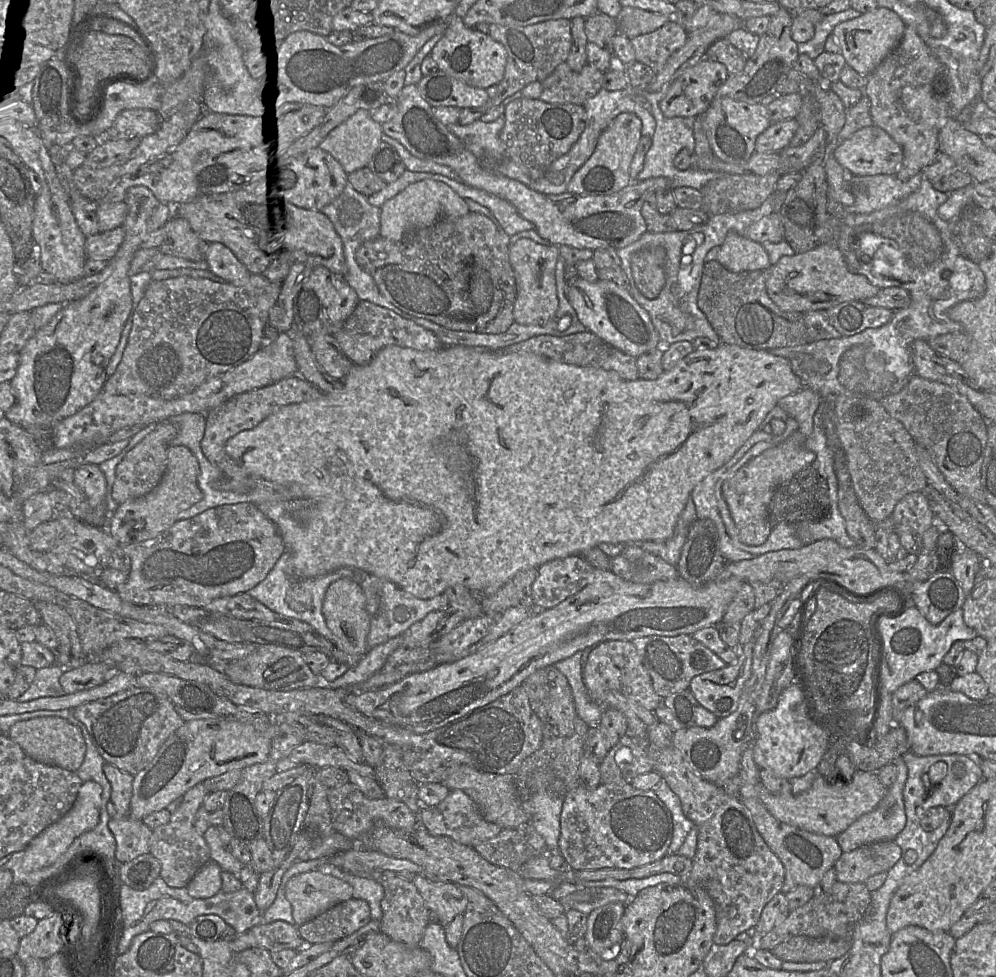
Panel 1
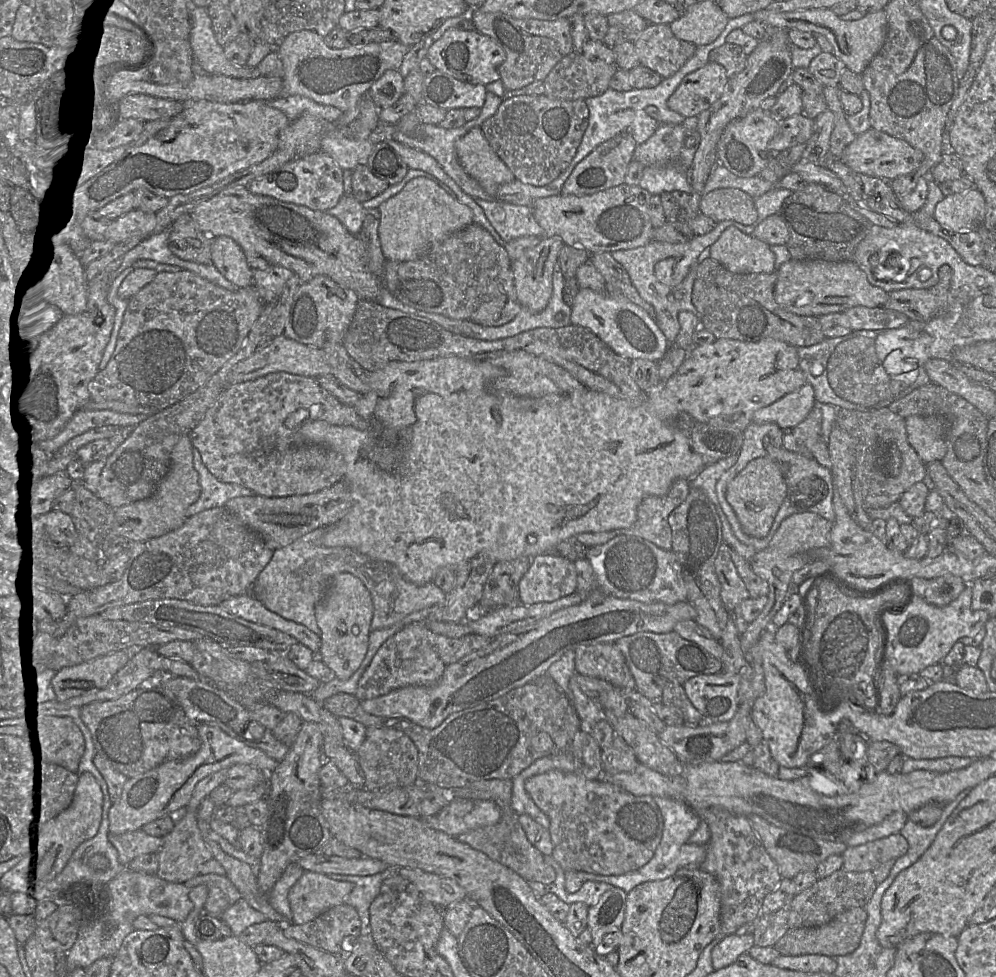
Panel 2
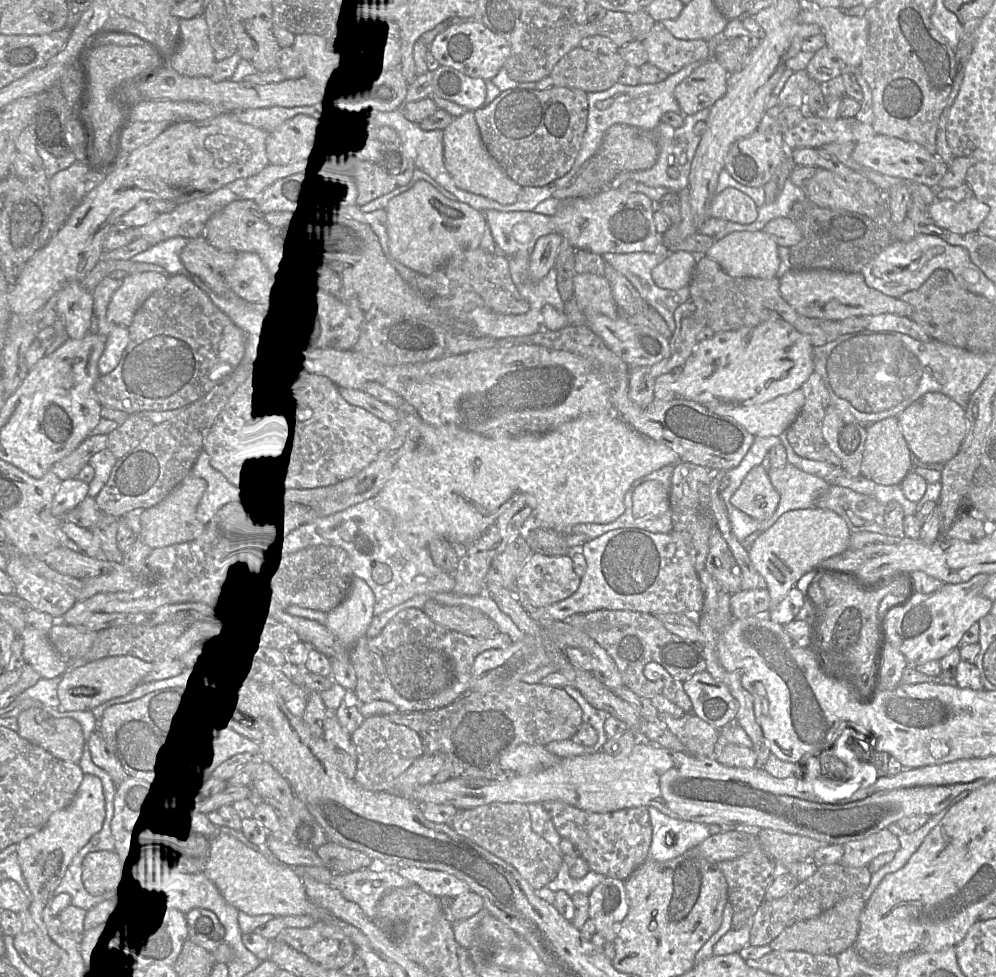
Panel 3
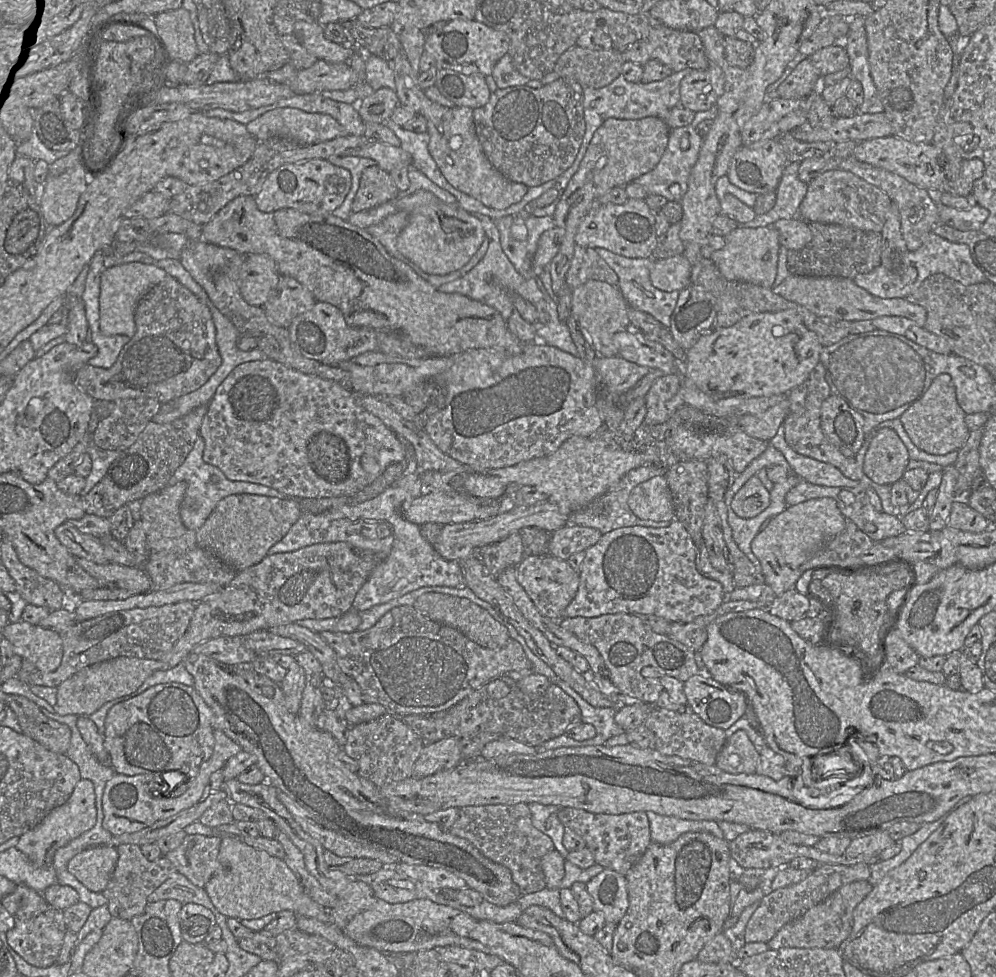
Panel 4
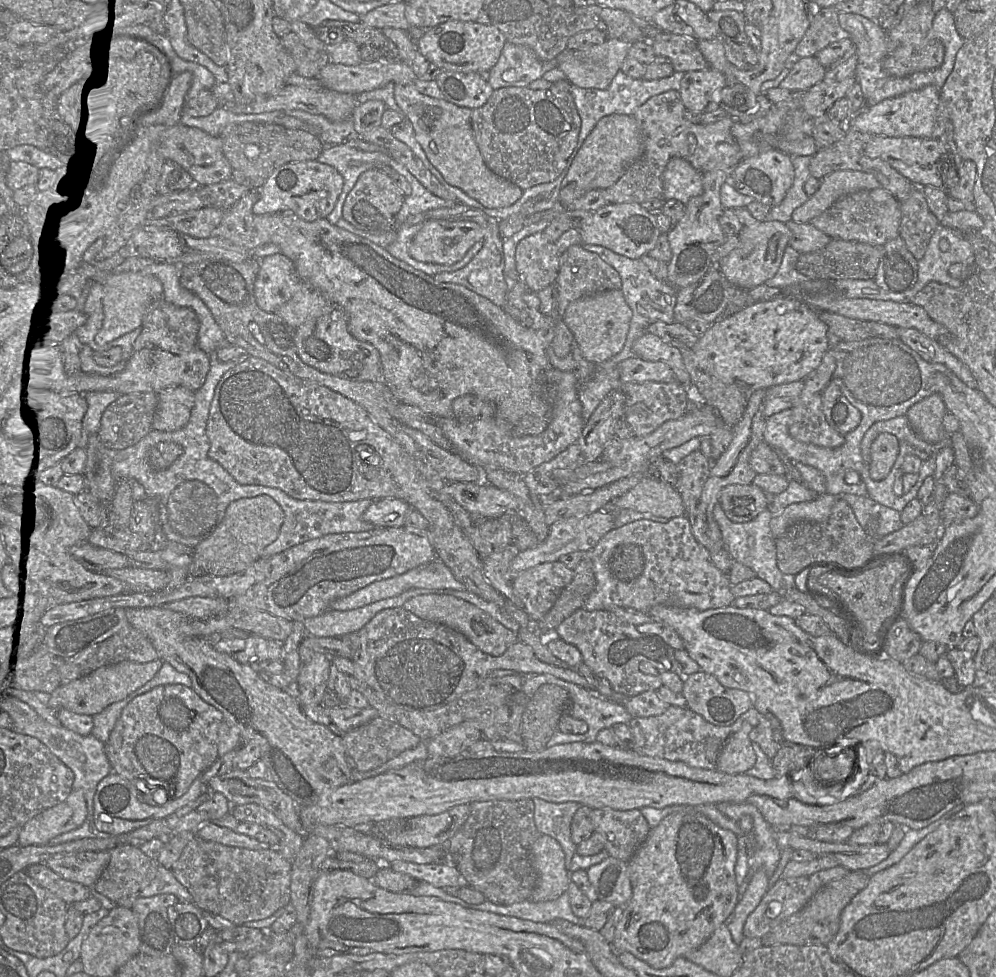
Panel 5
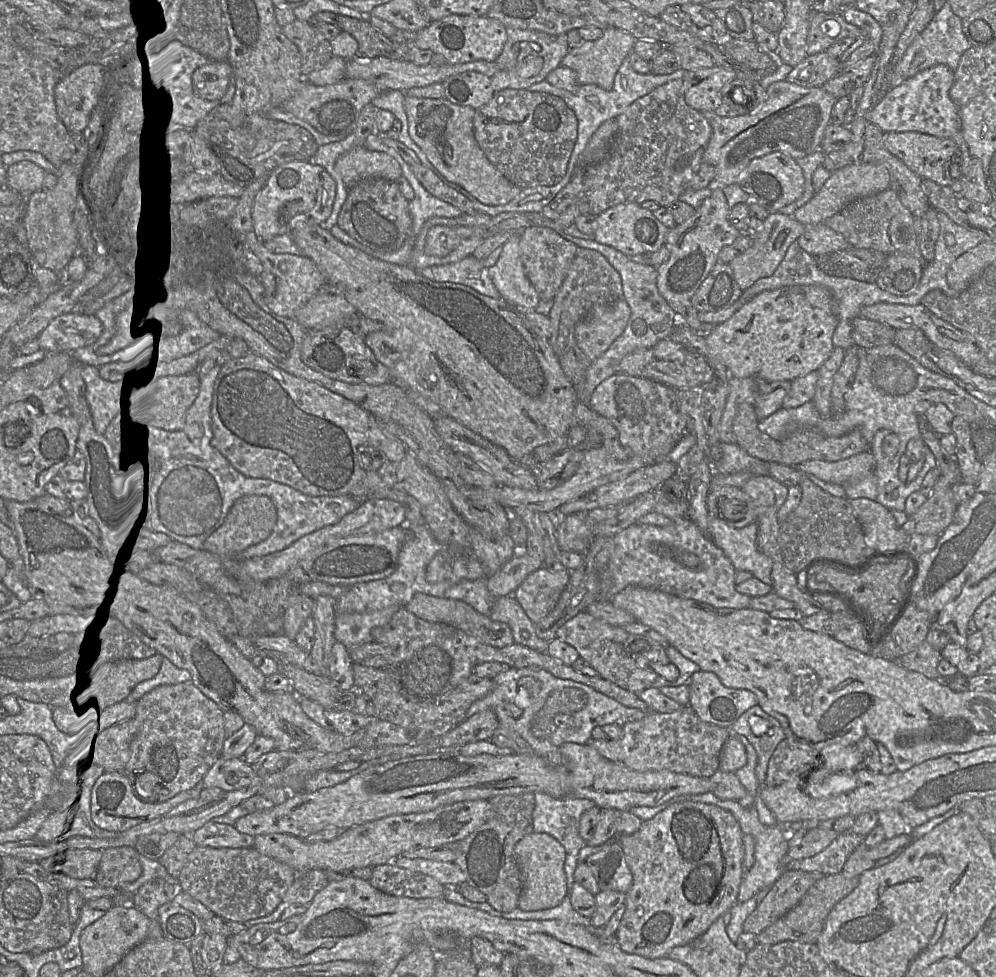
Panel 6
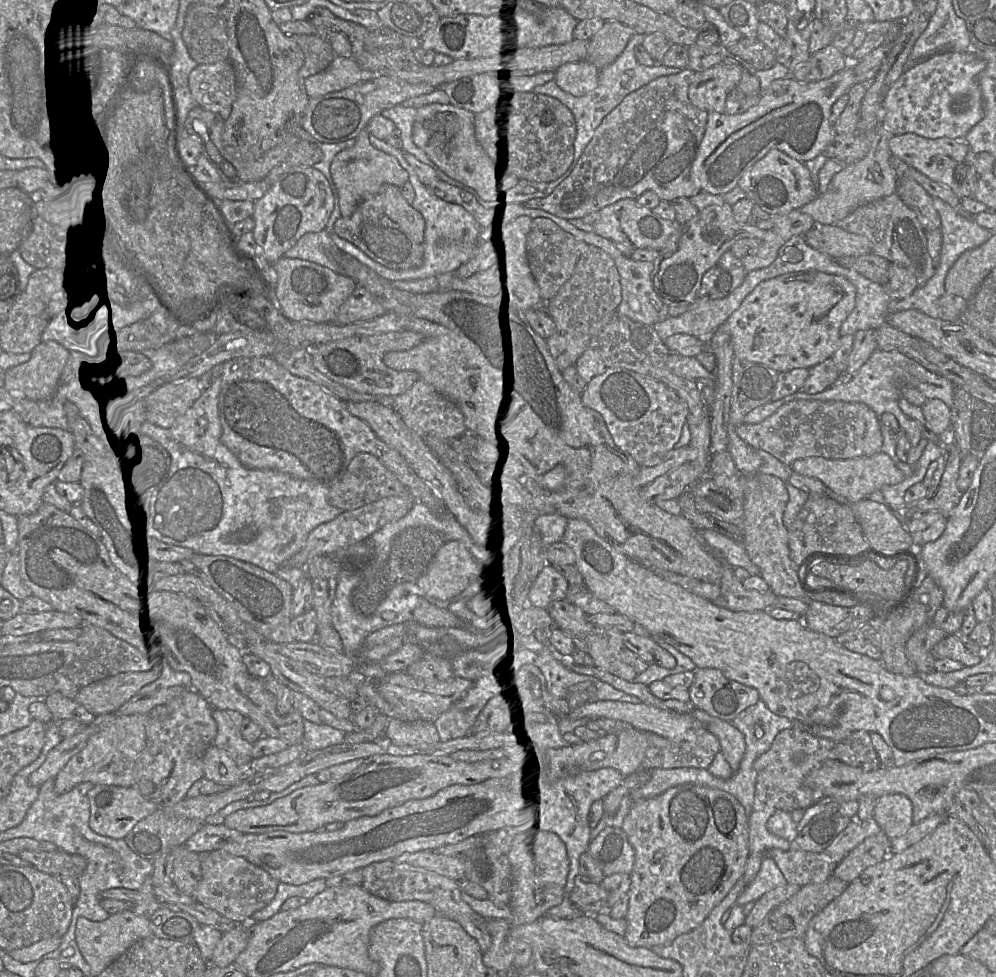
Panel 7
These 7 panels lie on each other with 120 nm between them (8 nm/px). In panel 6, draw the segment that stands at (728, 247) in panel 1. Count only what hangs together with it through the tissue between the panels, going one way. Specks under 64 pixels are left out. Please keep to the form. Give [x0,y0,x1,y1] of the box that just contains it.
[729,213,805,291]

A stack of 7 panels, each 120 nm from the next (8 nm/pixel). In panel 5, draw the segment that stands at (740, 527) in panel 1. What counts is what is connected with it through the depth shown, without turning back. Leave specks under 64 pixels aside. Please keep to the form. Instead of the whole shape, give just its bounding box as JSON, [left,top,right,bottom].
[718,483,768,523]

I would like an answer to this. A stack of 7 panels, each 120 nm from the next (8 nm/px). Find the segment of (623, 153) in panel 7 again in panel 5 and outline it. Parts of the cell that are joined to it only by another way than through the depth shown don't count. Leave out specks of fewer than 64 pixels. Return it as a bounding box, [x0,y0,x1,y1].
[607,90,743,204]

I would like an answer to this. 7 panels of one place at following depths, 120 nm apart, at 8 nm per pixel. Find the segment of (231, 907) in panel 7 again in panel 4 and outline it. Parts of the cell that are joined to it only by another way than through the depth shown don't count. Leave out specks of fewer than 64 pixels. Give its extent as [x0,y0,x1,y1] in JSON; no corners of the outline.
[166,835,221,888]

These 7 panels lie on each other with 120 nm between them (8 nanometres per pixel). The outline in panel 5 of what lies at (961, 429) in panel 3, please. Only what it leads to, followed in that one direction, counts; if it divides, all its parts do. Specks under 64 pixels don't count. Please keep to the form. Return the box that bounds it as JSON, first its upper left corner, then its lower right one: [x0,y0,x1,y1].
[907,394,949,443]

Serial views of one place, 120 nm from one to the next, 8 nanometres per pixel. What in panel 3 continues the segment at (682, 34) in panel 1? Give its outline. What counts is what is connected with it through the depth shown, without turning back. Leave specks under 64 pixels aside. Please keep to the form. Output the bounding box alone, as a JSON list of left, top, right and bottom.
[642,22,709,75]

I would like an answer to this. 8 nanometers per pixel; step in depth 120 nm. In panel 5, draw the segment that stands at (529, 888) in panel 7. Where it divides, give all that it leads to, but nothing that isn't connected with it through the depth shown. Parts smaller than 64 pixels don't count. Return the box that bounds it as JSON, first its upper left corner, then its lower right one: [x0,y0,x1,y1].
[529,835,570,902]

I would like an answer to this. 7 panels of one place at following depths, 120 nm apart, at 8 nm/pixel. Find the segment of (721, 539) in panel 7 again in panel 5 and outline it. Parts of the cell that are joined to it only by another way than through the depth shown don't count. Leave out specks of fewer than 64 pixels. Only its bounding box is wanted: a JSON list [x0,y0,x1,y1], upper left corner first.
[713,503,787,591]

